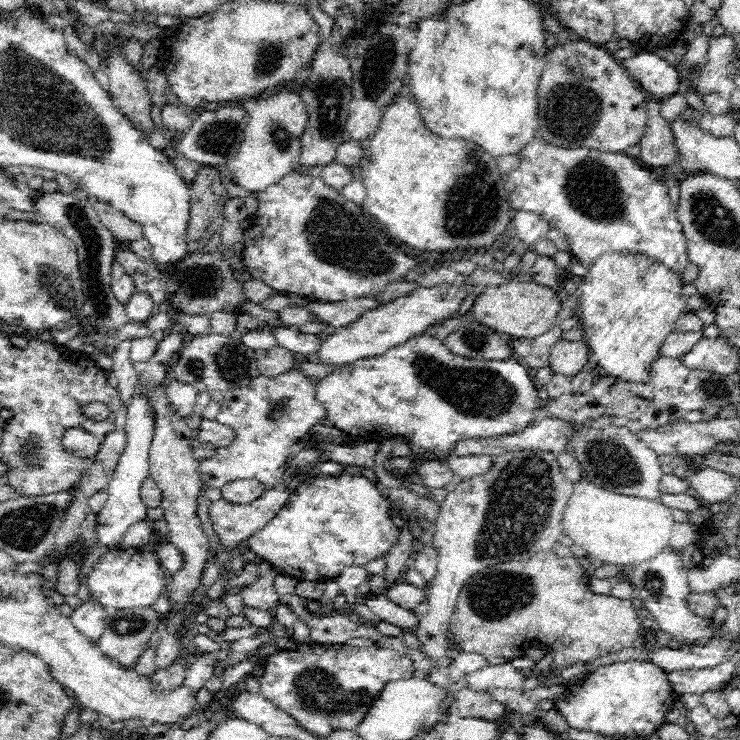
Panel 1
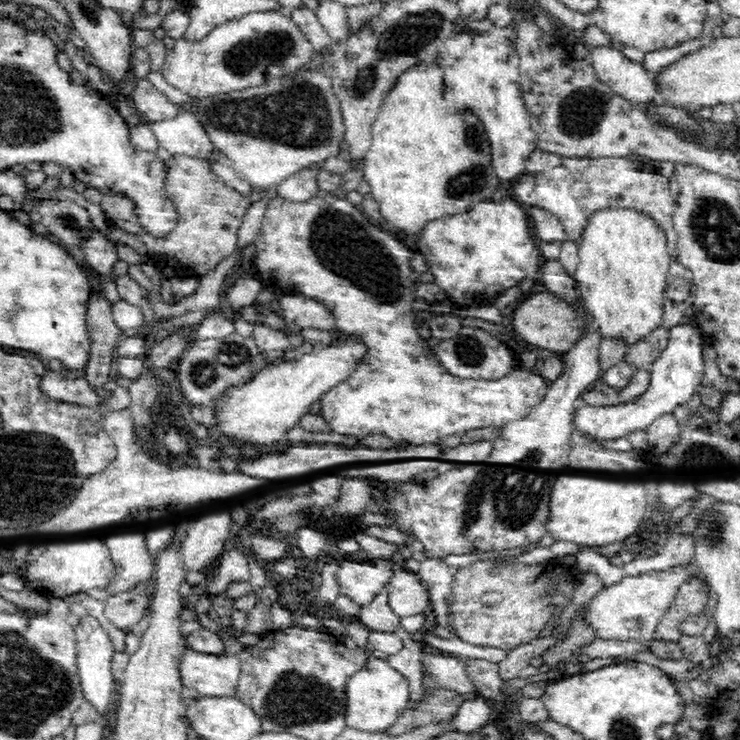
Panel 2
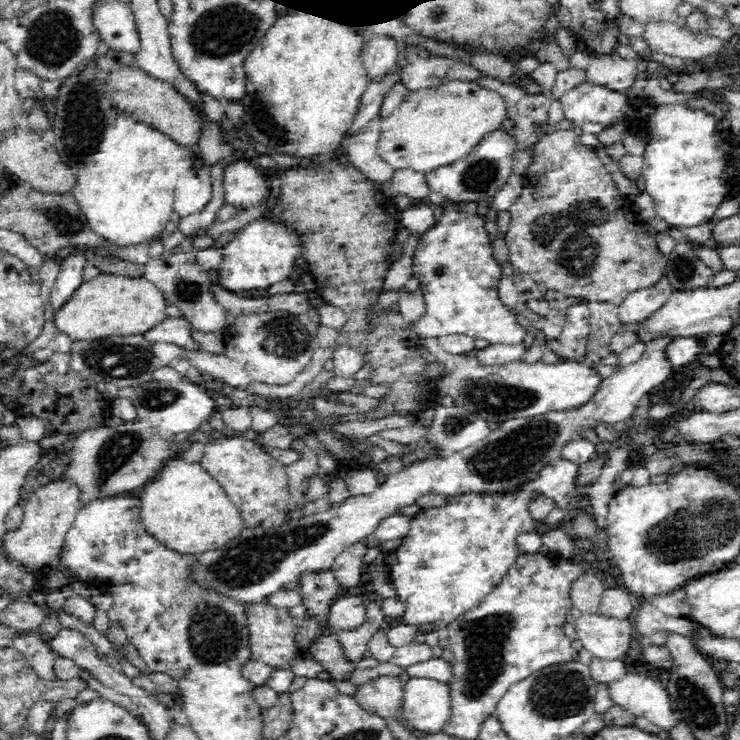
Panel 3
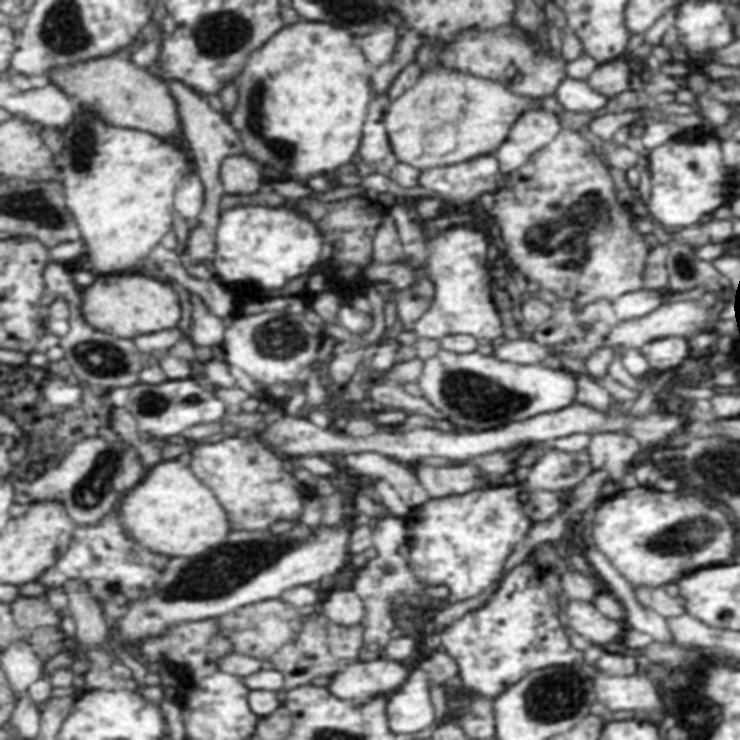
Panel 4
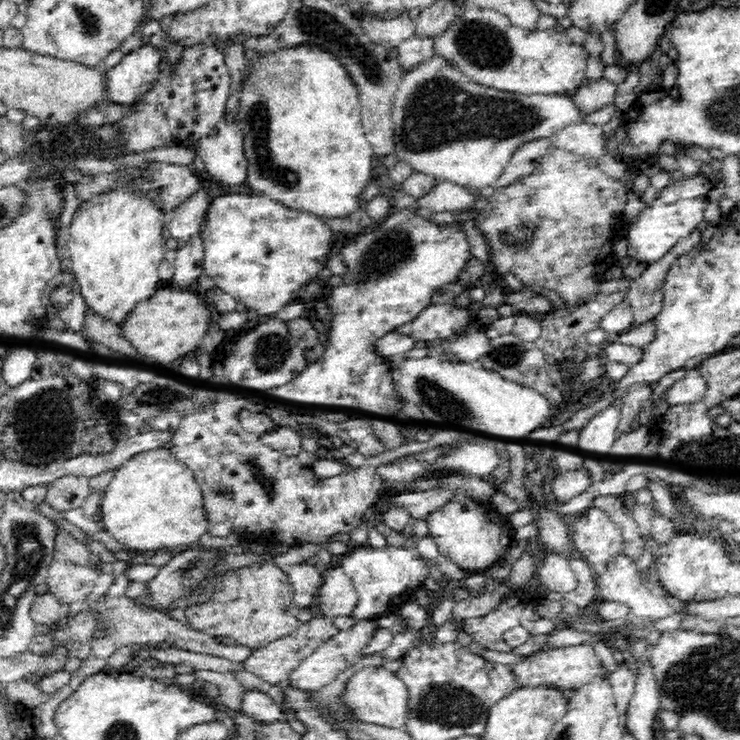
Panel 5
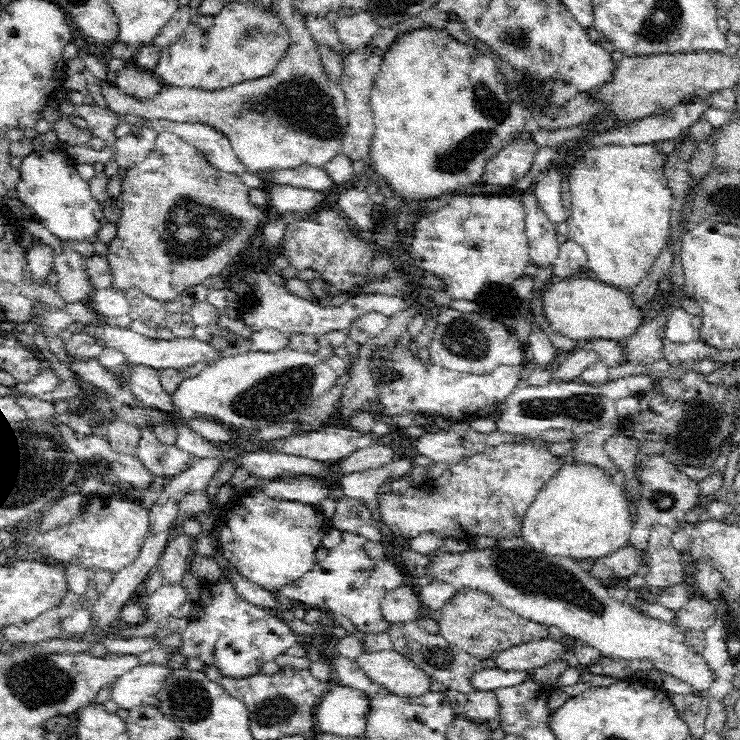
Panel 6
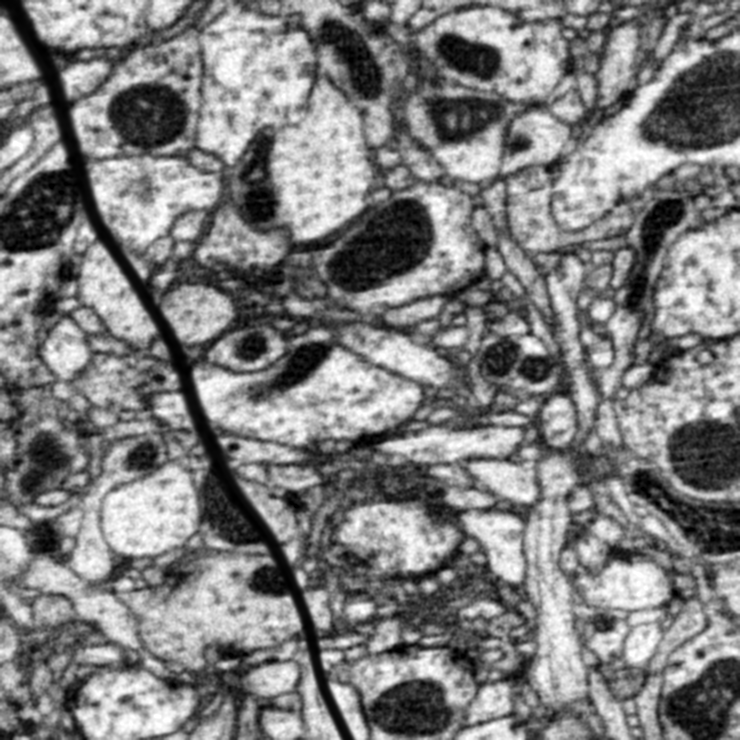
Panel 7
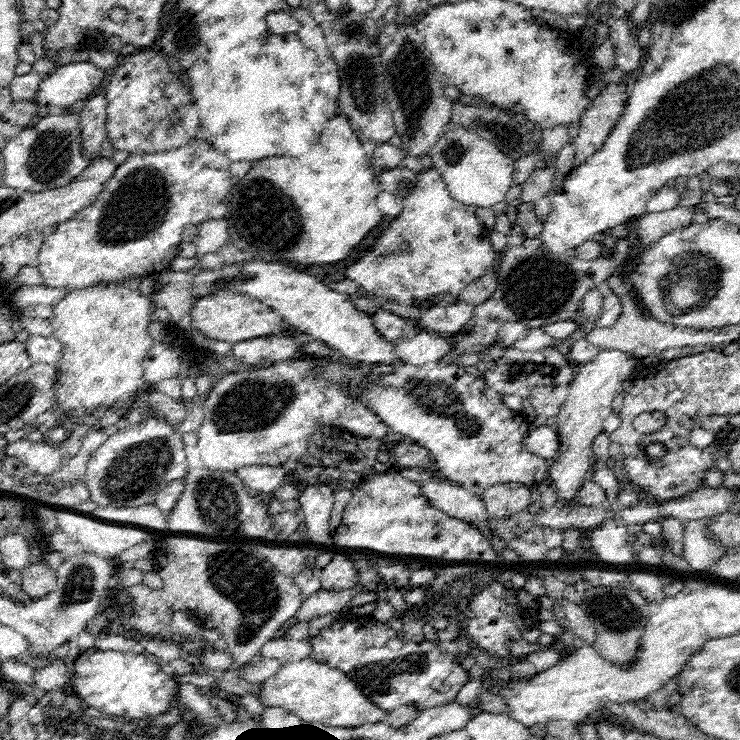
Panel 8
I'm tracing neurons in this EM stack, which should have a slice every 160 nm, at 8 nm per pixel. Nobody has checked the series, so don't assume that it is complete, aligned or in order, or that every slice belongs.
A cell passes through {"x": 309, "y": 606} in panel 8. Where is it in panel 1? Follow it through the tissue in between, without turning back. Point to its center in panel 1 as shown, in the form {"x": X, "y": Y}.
{"x": 389, "y": 612}

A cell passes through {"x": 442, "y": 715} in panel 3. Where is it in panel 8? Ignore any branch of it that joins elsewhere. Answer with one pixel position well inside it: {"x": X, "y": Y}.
{"x": 316, "y": 693}

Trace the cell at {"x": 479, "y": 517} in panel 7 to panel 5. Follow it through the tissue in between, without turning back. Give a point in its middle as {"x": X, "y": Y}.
{"x": 556, "y": 573}

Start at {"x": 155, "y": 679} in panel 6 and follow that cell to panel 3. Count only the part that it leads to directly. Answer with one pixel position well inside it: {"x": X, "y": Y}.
{"x": 641, "y": 695}

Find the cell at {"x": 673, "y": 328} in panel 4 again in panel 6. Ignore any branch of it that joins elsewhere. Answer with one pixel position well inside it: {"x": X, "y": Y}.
{"x": 140, "y": 351}

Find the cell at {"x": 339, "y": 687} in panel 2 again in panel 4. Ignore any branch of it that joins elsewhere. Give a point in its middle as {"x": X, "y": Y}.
{"x": 474, "y": 712}

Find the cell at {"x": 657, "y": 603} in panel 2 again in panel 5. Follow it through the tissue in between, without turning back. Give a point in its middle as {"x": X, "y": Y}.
{"x": 121, "y": 622}

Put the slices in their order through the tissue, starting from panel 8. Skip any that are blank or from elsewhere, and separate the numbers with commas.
8, 1, 7, 2, 5, 6, 4, 3

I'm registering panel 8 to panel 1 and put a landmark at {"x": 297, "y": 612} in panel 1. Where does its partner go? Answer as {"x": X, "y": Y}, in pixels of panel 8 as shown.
{"x": 444, "y": 597}

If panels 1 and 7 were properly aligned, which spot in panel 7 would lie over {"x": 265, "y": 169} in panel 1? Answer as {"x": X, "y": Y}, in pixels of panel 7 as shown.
{"x": 468, "y": 172}

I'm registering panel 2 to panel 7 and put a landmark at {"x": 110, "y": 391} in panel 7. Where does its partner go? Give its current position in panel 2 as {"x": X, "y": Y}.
{"x": 648, "y": 419}

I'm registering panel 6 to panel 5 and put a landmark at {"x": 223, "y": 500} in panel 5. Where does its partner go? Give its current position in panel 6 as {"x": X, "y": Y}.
{"x": 518, "y": 513}

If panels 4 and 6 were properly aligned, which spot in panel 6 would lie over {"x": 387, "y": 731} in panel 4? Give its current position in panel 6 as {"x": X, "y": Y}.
{"x": 352, "y": 731}

